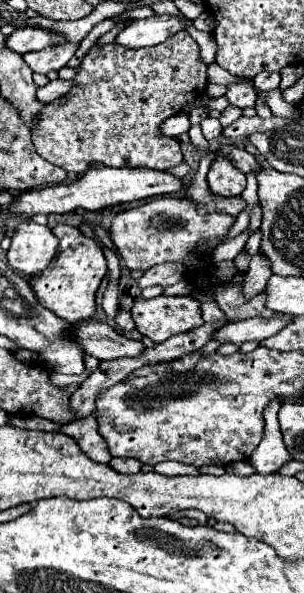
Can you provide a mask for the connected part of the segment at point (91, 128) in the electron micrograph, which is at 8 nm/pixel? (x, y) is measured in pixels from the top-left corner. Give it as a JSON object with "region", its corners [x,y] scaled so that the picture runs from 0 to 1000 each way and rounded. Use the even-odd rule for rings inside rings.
{"region":[[[592,51],[533,74],[454,84],[421,84],[388,74],[349,74],[336,81],[309,78],[257,111],[243,138],[250,145],[224,159],[184,165],[171,175],[151,175],[132,192],[105,239],[138,266],[211,283],[217,290],[250,293],[283,290],[309,277],[375,283],[480,280],[520,287],[553,287],[599,277],[592,243],[572,233],[520,226],[520,209],[553,196],[586,192],[618,169],[664,162],[678,148],[678,111],[651,94],[651,74],[618,54]]]}

